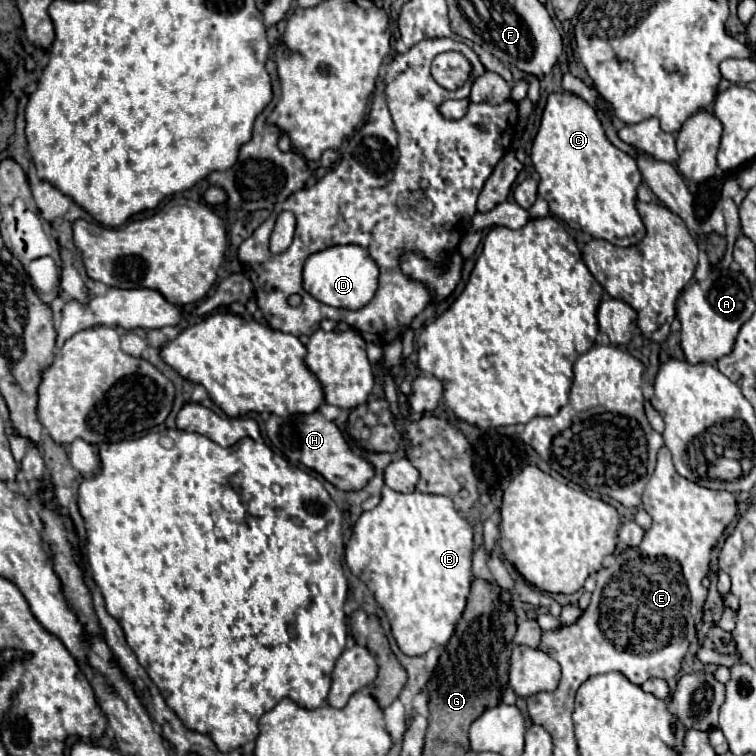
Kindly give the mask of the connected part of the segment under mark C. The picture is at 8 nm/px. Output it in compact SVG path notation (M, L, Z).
M571 92L547 96L541 126L531 148L531 162L541 176L539 196L547 200L551 214L571 228L585 230L593 238L603 238L615 246L641 242L645 226L635 208L637 186L641 184L637 162L609 142L595 108L583 98Z

